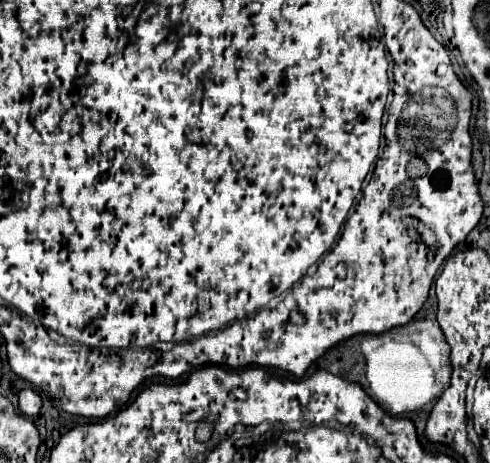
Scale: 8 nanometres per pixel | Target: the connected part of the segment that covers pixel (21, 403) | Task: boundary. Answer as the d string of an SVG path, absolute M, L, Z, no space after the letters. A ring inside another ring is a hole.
M25 388L18 393L18 407L20 411L26 415L26 417L34 417L38 415L40 407L42 407L42 401L40 401L40 395L32 388Z

